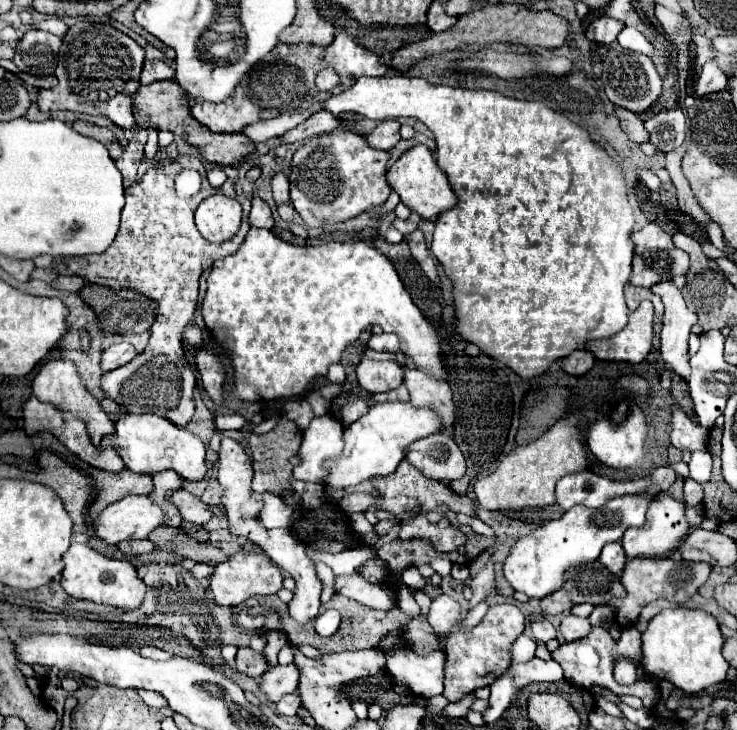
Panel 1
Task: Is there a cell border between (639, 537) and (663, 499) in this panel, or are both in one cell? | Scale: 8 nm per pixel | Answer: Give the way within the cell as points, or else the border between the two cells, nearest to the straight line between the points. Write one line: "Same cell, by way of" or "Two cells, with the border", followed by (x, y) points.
Same cell, by way of (650, 534)

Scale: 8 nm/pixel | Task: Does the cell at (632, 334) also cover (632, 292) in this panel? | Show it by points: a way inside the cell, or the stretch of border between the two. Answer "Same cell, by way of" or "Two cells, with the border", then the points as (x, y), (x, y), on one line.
Two cells, with the border (633, 311), (637, 310), (638, 306), (640, 306), (640, 304), (644, 300), (649, 300), (654, 305), (656, 318)

